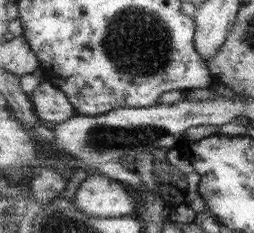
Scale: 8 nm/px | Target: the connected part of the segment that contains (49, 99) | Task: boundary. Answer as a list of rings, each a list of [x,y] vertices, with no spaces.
[[[45,81],[33,94],[30,94],[30,99],[42,121],[56,125],[77,115],[76,108],[71,104],[67,93],[48,81]]]

